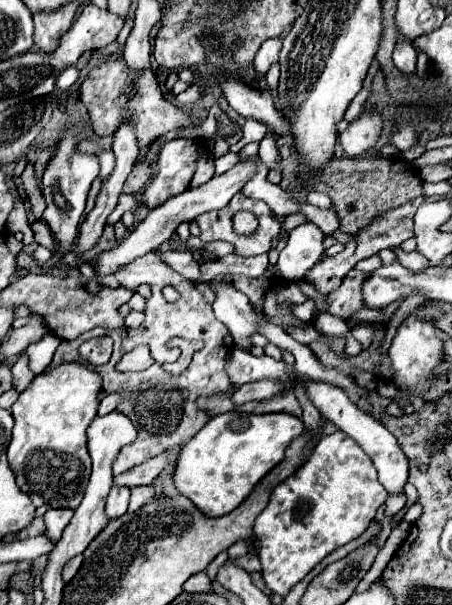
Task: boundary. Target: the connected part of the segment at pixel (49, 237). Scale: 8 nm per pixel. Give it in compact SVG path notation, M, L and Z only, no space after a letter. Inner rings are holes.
M35 220L31 222L31 230L35 234L35 242L53 250L53 234L49 234L49 226L45 226L43 220Z

